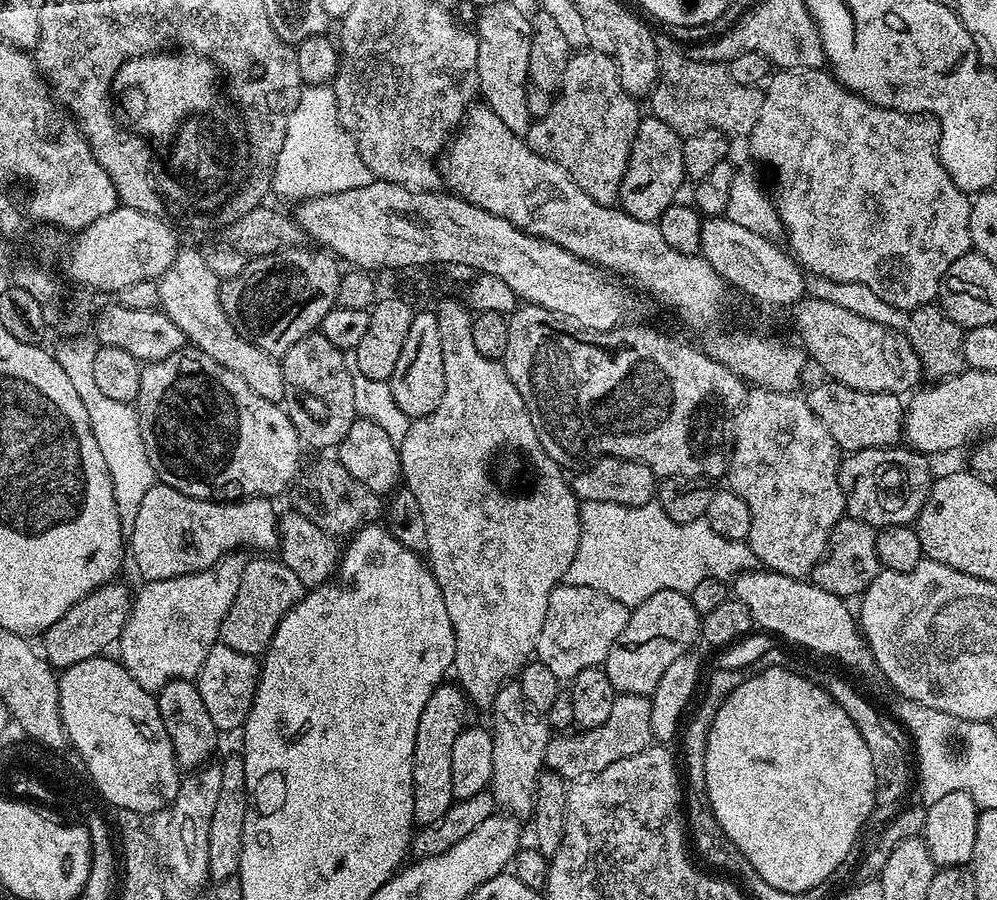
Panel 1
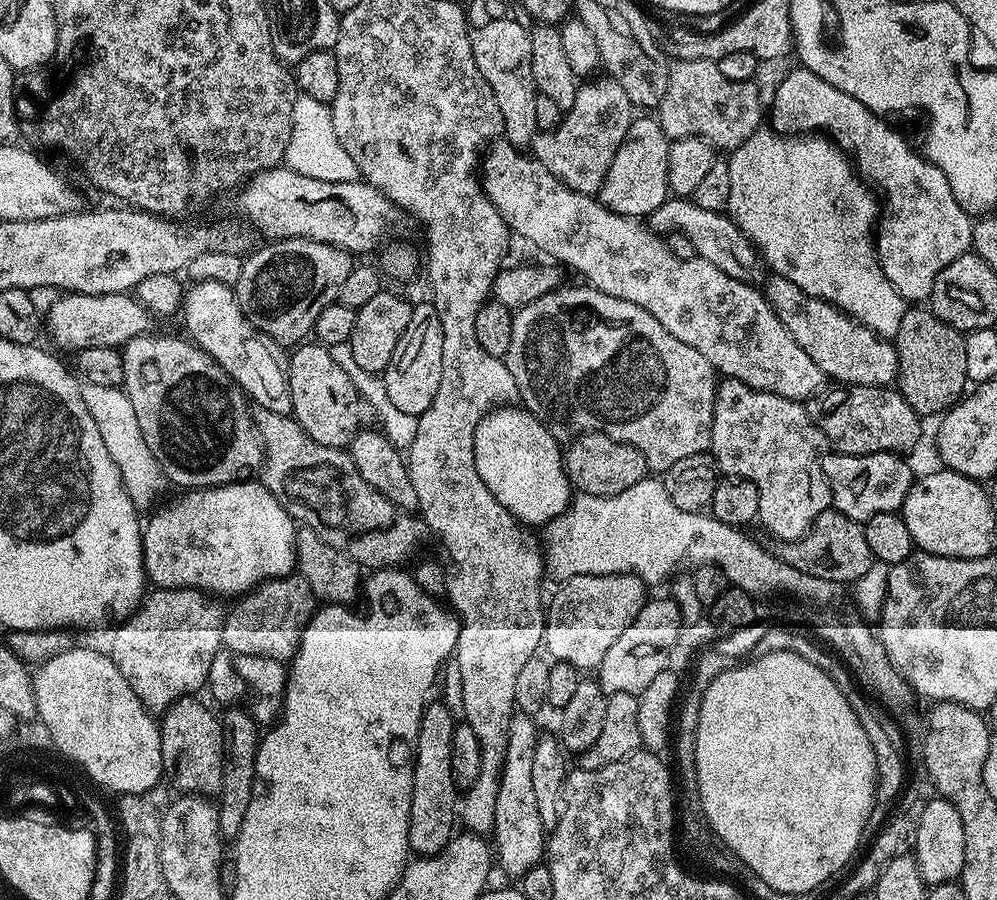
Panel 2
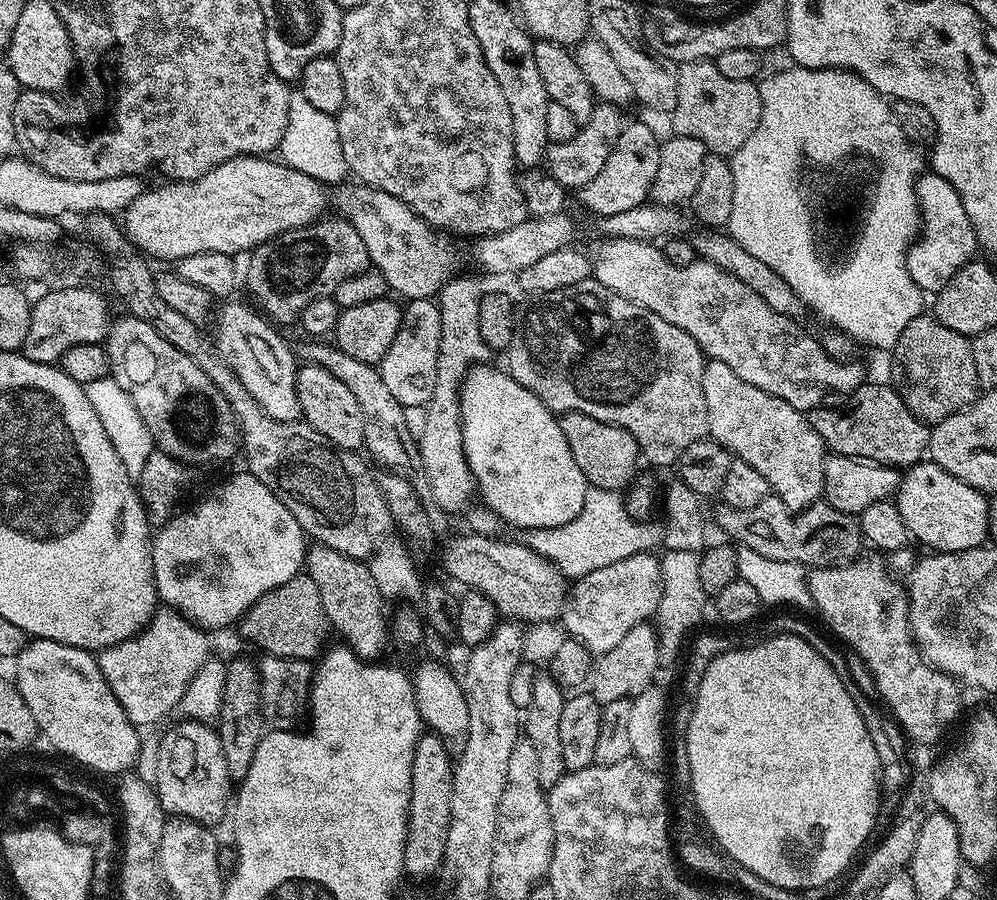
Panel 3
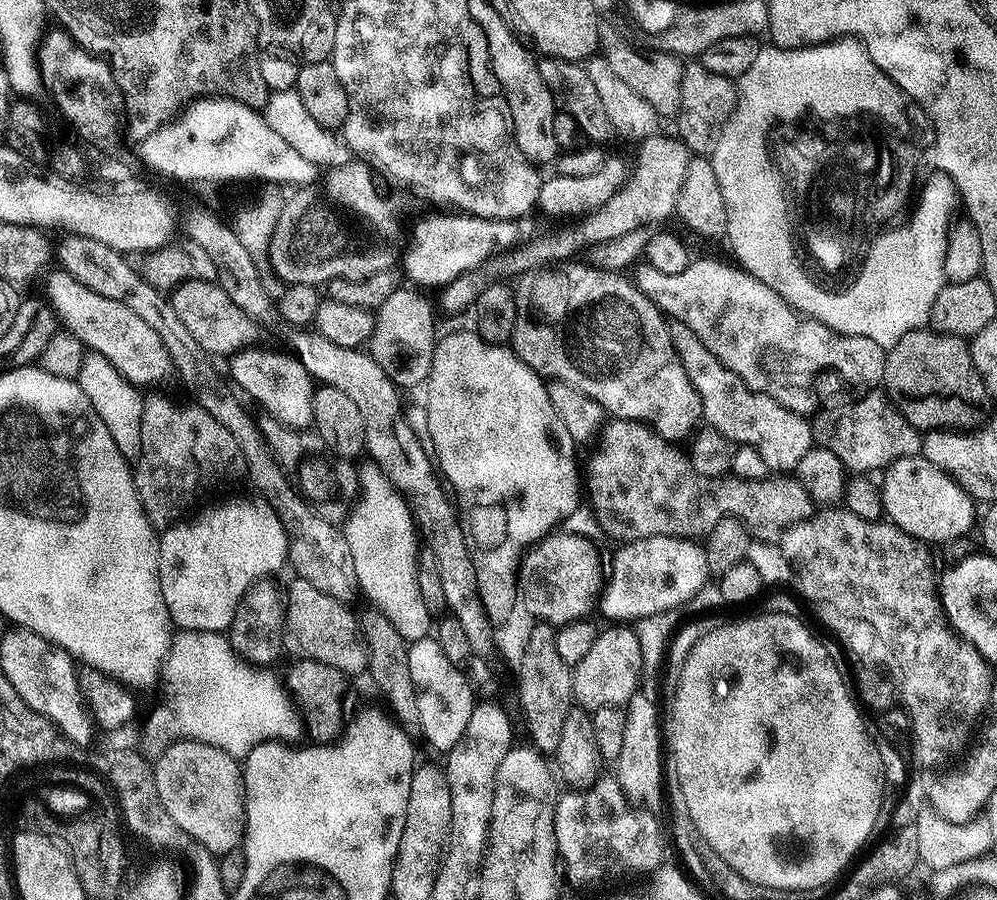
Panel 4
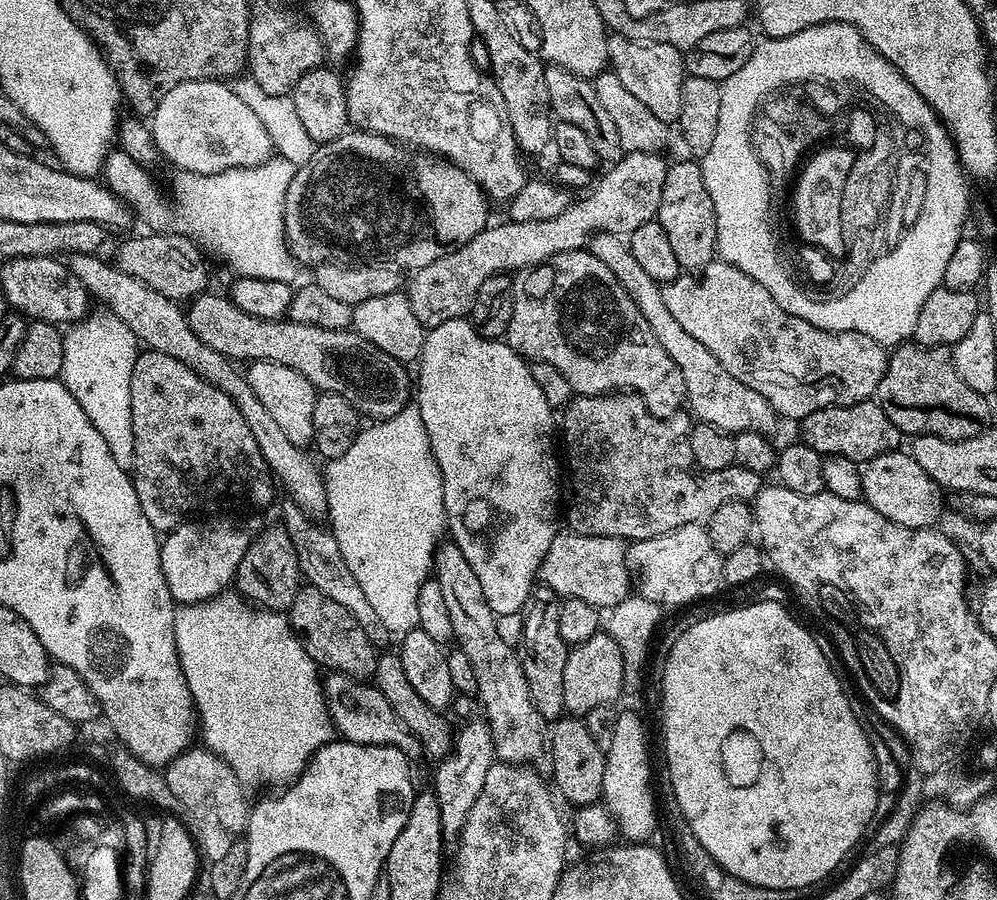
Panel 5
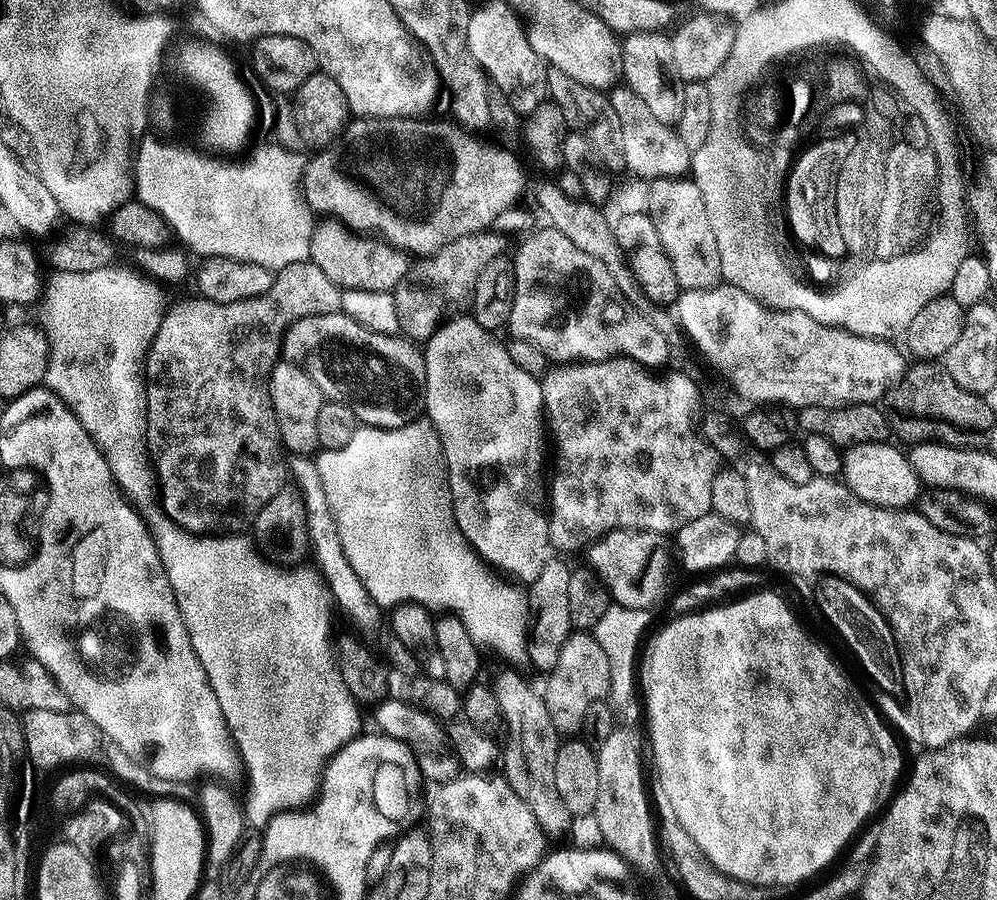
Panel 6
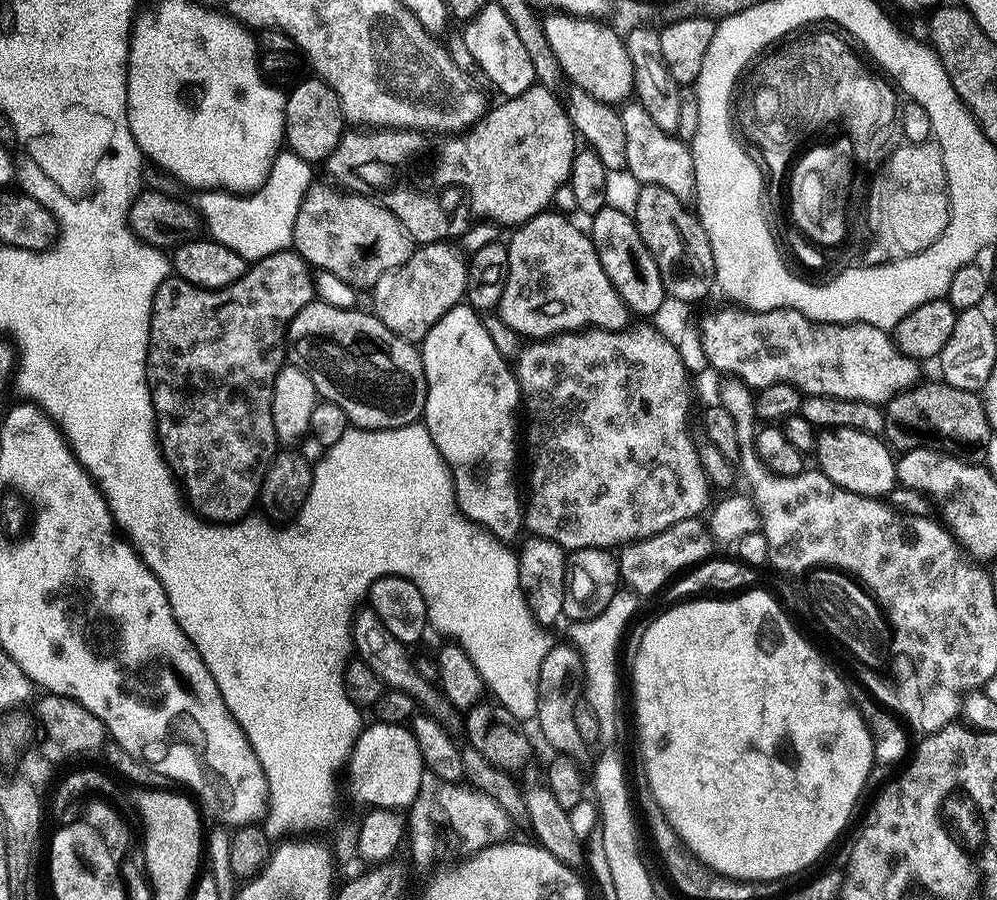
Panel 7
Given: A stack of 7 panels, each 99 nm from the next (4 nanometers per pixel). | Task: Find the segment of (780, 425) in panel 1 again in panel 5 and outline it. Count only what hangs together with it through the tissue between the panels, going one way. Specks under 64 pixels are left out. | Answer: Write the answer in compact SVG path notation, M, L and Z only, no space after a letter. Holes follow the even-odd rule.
M598 232L588 241L586 248L594 254L594 258L598 258L598 262L602 262L602 266L606 266L606 270L610 270L610 274L614 274L614 278L618 278L622 290L626 290L626 294L634 298L634 304L638 306L638 310L642 310L642 316L649 323L650 330L654 330L654 338L658 338L659 344L666 349L666 354L674 358L674 366L682 370L684 394L687 407L692 407L691 415L696 415L695 419L699 423L721 428L729 434L771 433L771 428L778 423L778 417L766 398L750 390L750 386L742 386L742 382L738 382L738 378L726 371L722 362L718 362L718 358L714 358L714 354L710 354L706 346L702 346L702 342L698 342L698 338L682 330L681 324L666 307L662 285L650 278L650 274L646 274L643 266L634 259L634 250L630 250L628 236L622 232Z

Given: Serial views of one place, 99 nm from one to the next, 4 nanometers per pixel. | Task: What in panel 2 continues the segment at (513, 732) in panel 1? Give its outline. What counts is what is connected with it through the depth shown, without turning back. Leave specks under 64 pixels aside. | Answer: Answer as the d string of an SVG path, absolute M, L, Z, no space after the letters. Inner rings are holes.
M517 714L510 722L510 738L506 746L504 768L500 772L498 802L494 810L494 856L513 878L523 876L535 864L541 863L546 856L546 830L542 826L542 817L538 815L538 801L534 798L532 773L534 766L534 748L538 739L536 724L531 715Z

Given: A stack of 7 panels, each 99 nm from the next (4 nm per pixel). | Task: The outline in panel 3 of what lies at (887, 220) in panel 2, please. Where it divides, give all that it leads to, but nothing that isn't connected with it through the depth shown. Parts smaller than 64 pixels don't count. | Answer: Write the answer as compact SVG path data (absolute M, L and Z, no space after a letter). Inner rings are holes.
M928 170L917 178L916 202L920 205L920 231L908 245L908 255L904 261L910 278L914 278L921 293L935 294L977 255L976 235L958 198L958 190L954 190L954 186L950 186L950 182L946 182L946 178L937 172Z

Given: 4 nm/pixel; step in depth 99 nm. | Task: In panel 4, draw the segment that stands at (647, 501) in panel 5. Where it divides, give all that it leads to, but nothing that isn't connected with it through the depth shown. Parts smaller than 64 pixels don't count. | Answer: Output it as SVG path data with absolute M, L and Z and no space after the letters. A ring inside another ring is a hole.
M609 419L603 425L599 440L600 449L593 454L588 472L586 468L586 500L595 511L599 531L604 536L613 536L616 542L649 540L655 536L703 538L728 516L740 521L747 528L749 537L757 541L776 542L789 524L796 524L813 515L814 501L808 497L799 480L789 479L787 488L780 478L737 480L700 476L693 470L683 447L680 448L671 440L663 440L639 420Z

